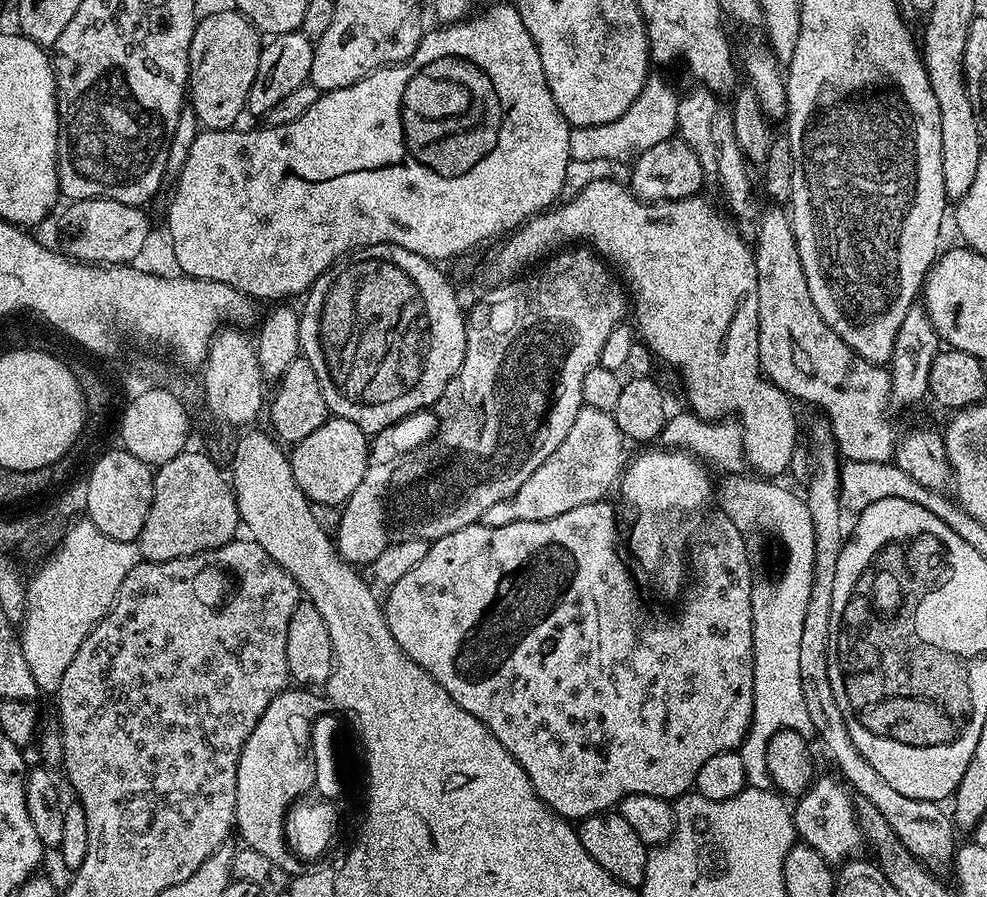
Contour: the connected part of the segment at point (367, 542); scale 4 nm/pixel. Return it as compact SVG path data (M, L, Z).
M572 246L549 255L536 270L533 276L524 274L515 280L489 287L488 293L472 309L467 309L466 354L462 358L462 366L458 374L451 382L446 399L439 405L439 408L441 407L440 433L433 440L428 440L425 444L410 449L409 452L400 452L397 456L382 461L381 464L369 463L361 484L343 503L341 521L334 529L334 543L340 557L347 560L349 564L371 566L378 558L378 554L382 554L382 550L386 550L391 544L407 540L431 542L446 534L454 534L454 530L462 530L466 526L477 523L484 517L486 510L494 506L494 502L510 499L520 489L522 482L526 482L526 478L530 478L530 474L534 474L534 470L538 470L538 466L542 466L542 462L546 462L546 458L550 458L550 454L554 454L554 450L562 446L562 438L570 434L570 426L574 426L574 418L578 418L581 408L584 407L582 378L586 378L586 370L599 365L602 345L606 342L606 337L616 324L625 319L626 292L619 279L612 280L613 269L595 251L584 246Z

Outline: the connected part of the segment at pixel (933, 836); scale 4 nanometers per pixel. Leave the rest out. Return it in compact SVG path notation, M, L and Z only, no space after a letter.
M820 420L820 423L813 426L810 432L810 440L812 442L810 446L810 452L812 454L812 470L810 472L810 478L808 480L808 486L804 490L805 504L807 509L810 510L811 522L814 524L814 534L815 534L815 564L814 564L814 580L811 582L810 590L810 599L807 602L806 614L803 616L802 624L802 637L798 645L798 678L802 682L802 702L806 702L806 714L810 714L810 726L812 727L815 739L820 739L820 744L822 747L828 751L828 756L832 759L832 764L837 768L835 771L839 773L842 777L843 783L847 785L849 789L856 796L861 796L866 798L866 802L870 802L878 810L878 814L882 814L882 818L886 818L886 822L890 822L890 830L894 830L896 837L902 842L902 846L906 846L906 850L914 857L916 860L920 861L929 872L933 874L944 874L944 872L953 867L954 857L958 847L958 839L956 840L957 833L954 831L953 821L950 819L949 813L947 811L943 812L941 805L935 800L919 800L918 798L906 798L906 794L898 794L898 790L894 790L894 786L890 786L890 782L886 782L882 778L882 774L878 774L878 770L874 770L874 766L870 766L870 762L866 762L866 758L862 758L862 754L858 750L858 746L854 746L854 738L850 738L850 730L846 730L846 722L844 721L844 715L842 710L838 710L838 702L834 702L834 690L830 687L830 658L828 657L828 651L830 650L830 634L829 634L829 624L830 624L830 610L833 606L833 590L834 590L834 577L837 573L837 562L840 557L841 550L843 548L844 533L842 534L842 514L844 515L844 507L840 502L840 456L839 453L835 450L835 440L832 436L831 430L827 421Z

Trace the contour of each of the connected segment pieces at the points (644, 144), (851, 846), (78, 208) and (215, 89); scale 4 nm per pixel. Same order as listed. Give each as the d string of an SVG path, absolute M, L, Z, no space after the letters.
M649 74L642 86L642 94L634 98L630 110L622 114L614 122L606 122L602 126L586 126L572 128L570 131L570 154L572 160L581 160L584 164L592 164L595 160L624 160L650 150L650 146L658 146L658 142L666 142L677 135L678 92L675 92L662 77Z
M817 775L813 779L804 795L795 801L792 821L796 823L797 837L809 844L827 864L836 866L855 853L852 851L862 844L862 837L856 824L853 797L849 789L835 775L832 776Z
M106 198L74 200L67 207L60 220L60 232L64 235L63 251L71 259L93 266L128 266L139 261L136 259L143 254L152 232L152 224L143 207Z
M235 10L212 12L209 16L201 15L197 19L188 55L188 88L190 89L190 106L205 129L231 129L235 125L232 123L240 115L245 115L250 86L254 86L254 74L258 74L261 47L261 33L257 32L256 27L240 12Z

